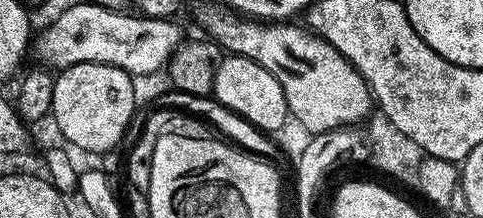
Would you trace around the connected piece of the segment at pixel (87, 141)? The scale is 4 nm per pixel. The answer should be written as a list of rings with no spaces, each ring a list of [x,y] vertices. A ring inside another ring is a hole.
[[[77,64],[54,75],[53,104],[49,114],[67,142],[91,154],[111,150],[123,138],[135,114],[135,86],[132,75],[109,64]]]

